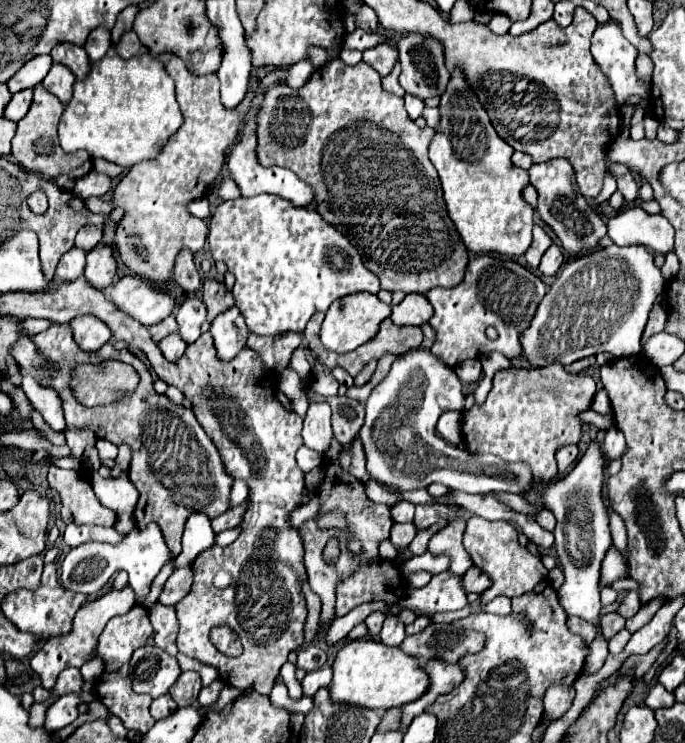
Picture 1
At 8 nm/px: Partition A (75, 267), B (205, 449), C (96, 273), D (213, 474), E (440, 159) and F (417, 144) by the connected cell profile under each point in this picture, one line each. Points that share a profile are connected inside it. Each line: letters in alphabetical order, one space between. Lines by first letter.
A
B D
C
E
F

